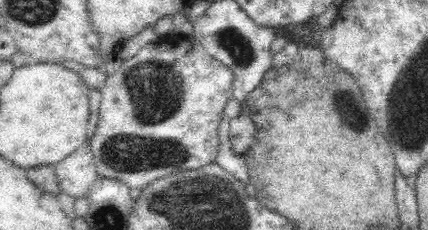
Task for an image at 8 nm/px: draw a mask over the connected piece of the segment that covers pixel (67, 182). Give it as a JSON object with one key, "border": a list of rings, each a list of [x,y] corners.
{"border":[[[89,140],[53,167],[60,184],[60,191],[76,199],[85,197],[89,187],[100,178]]]}

